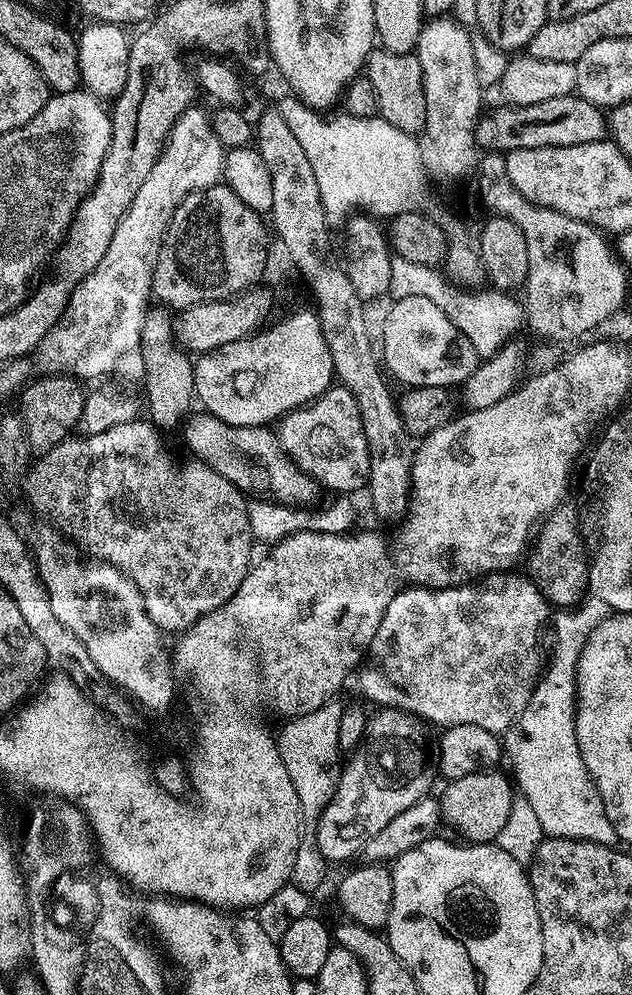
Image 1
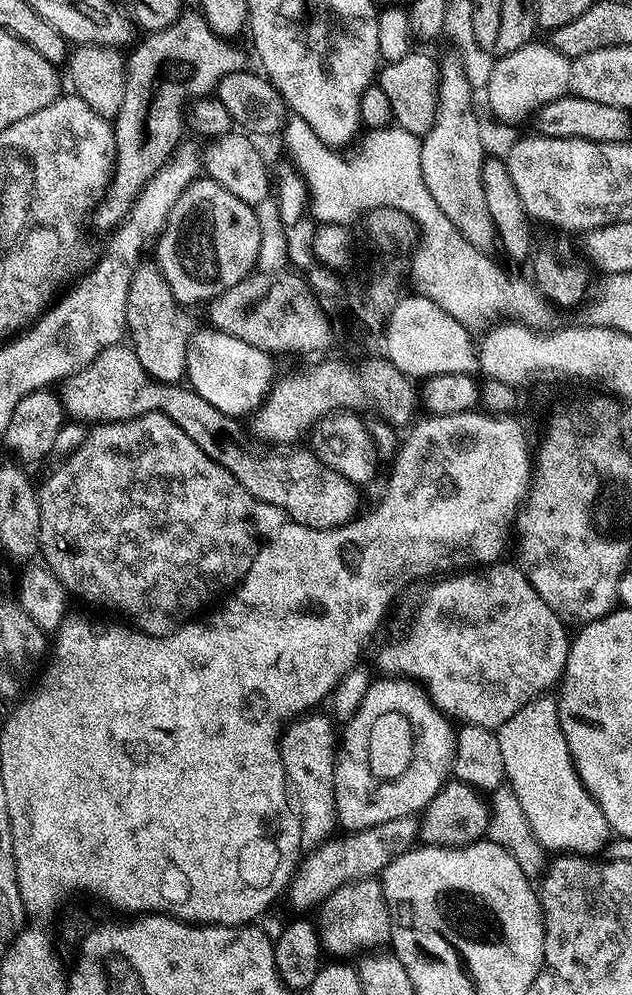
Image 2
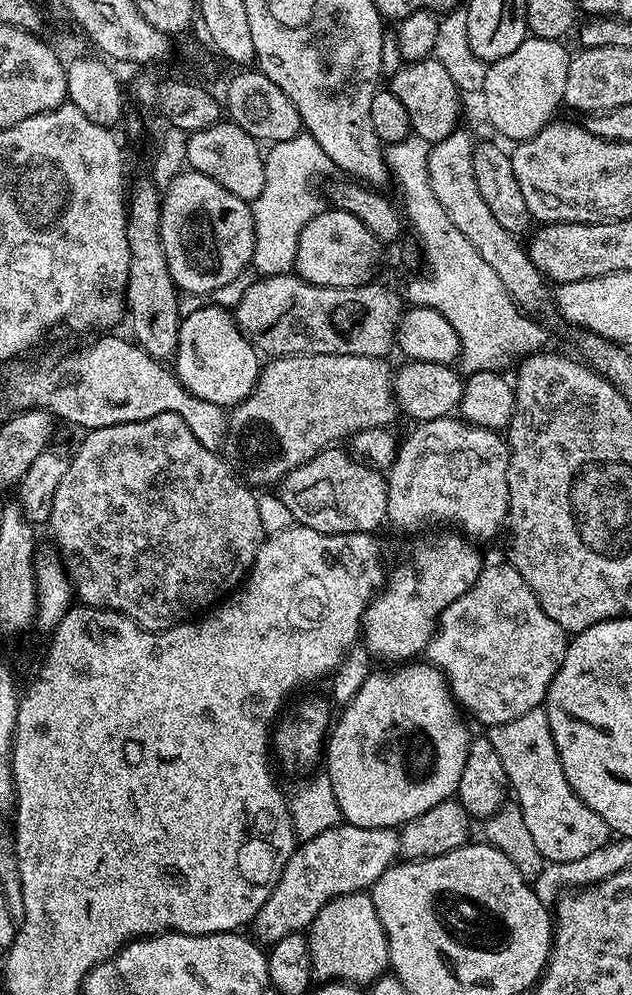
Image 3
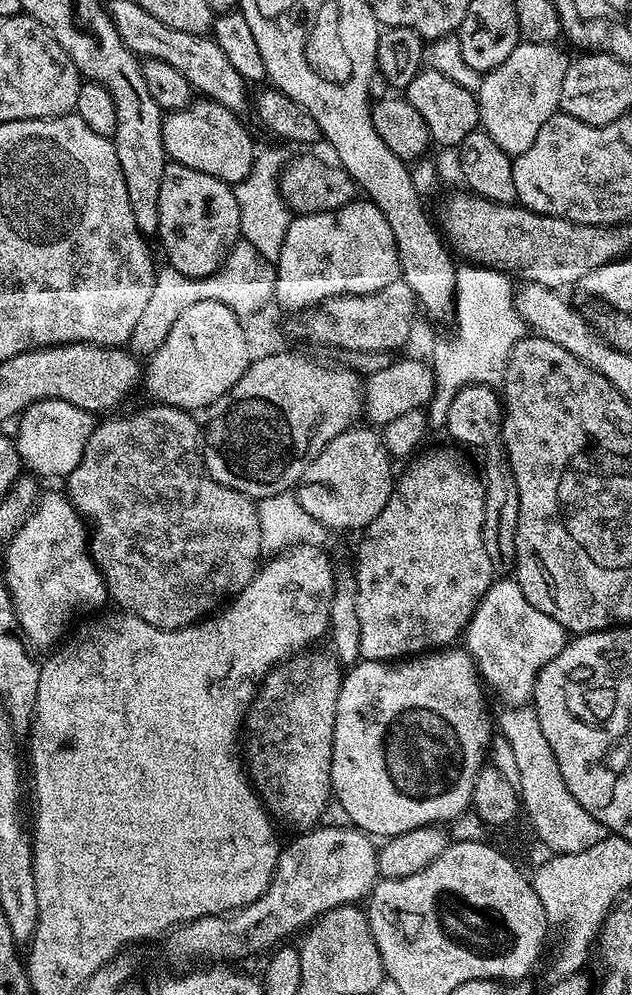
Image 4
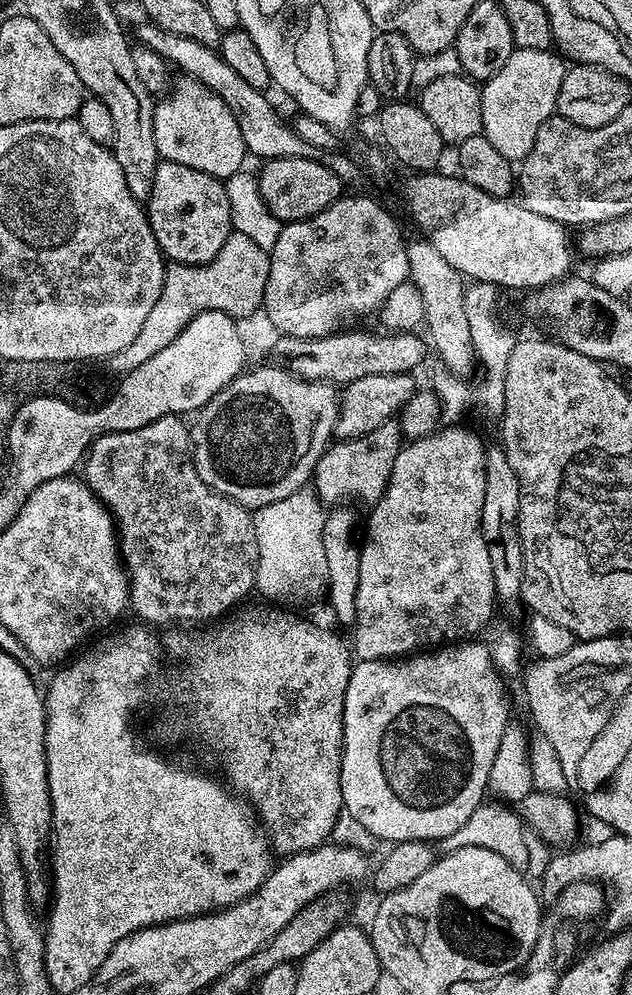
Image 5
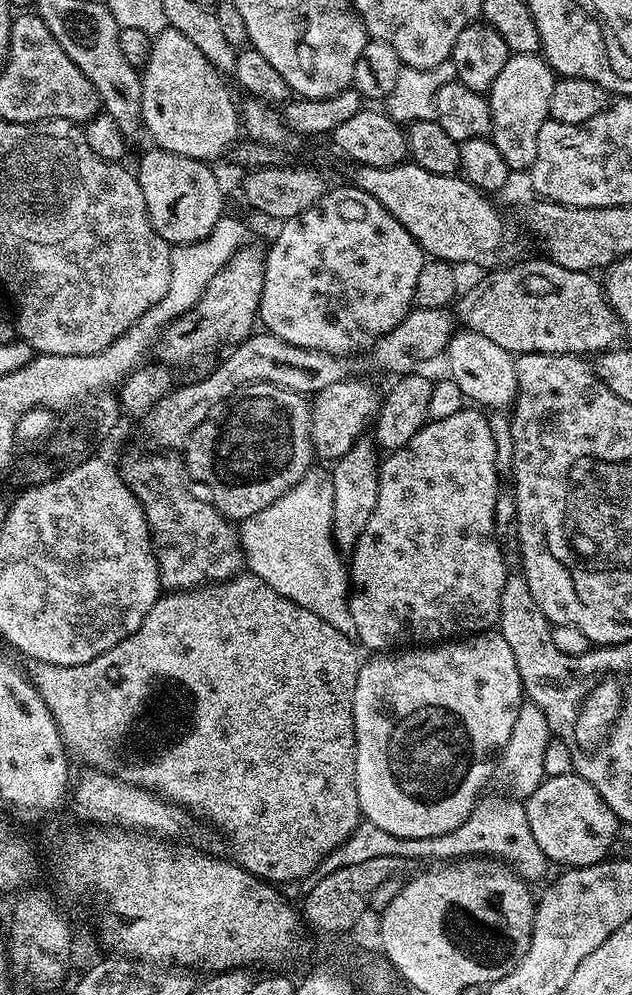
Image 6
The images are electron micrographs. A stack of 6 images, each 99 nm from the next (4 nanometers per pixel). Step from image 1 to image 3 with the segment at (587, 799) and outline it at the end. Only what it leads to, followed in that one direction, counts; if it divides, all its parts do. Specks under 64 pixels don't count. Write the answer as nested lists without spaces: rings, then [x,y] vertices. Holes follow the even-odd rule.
[[[543,707],[529,710],[505,724],[489,727],[486,735],[502,760],[511,795],[516,795],[515,803],[525,816],[526,827],[545,861],[574,862],[574,858],[586,858],[586,854],[594,854],[594,850],[608,844],[610,830],[606,822],[602,822],[602,818],[574,794],[570,782],[566,782],[554,746],[554,734],[550,734],[550,718]]]

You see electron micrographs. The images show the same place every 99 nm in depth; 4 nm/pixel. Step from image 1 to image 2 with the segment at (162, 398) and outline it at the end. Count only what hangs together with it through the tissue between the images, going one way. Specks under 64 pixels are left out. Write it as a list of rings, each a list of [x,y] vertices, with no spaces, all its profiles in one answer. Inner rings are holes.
[[[143,263],[131,282],[130,294],[126,300],[126,332],[132,341],[130,347],[138,362],[153,380],[175,385],[185,379],[188,371],[188,342],[194,325],[188,321],[185,309],[174,298],[166,278],[155,263]]]

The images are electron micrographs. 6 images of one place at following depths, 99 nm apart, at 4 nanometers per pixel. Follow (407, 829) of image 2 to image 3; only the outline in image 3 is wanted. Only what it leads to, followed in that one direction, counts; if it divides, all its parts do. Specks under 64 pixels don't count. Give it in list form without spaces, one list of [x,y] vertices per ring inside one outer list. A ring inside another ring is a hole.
[[[342,822],[336,828],[322,830],[318,838],[310,838],[303,841],[292,853],[291,858],[286,862],[270,898],[258,910],[254,921],[254,936],[257,941],[271,946],[277,944],[286,934],[304,932],[314,922],[318,910],[326,906],[334,898],[342,894],[354,894],[371,889],[378,878],[388,868],[391,868],[397,857],[400,856],[400,833],[394,828],[359,828],[353,824]]]

